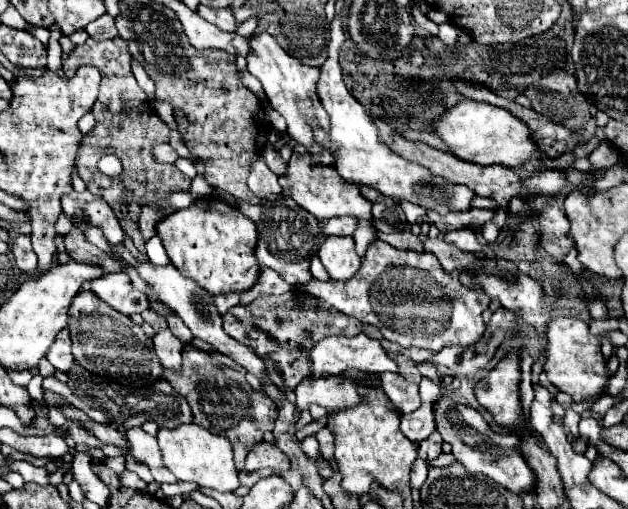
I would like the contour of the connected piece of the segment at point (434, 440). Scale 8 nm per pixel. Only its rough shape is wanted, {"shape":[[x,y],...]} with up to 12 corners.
{"shape":[[433,431],[427,439],[415,443],[423,461],[441,455],[441,435]]}

